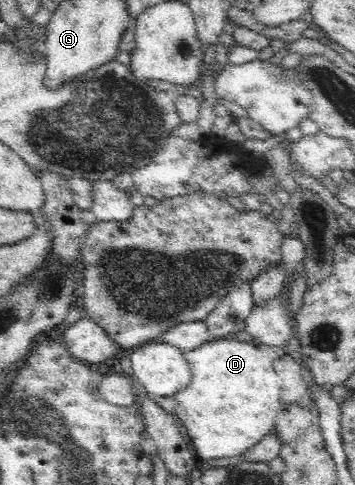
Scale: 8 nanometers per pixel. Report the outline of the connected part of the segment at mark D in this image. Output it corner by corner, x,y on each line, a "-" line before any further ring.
236,338
209,340
190,352
183,353
191,372
191,381
174,396
174,415
188,431
200,463
210,459
244,455
260,440
272,434
273,425
282,406
281,380
273,367
273,359
263,348
252,343
242,343

